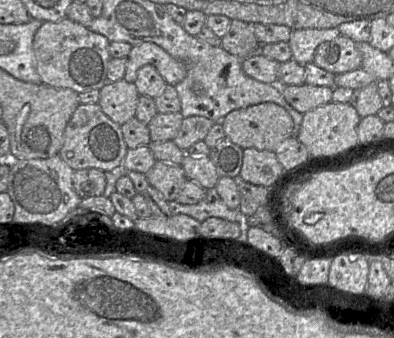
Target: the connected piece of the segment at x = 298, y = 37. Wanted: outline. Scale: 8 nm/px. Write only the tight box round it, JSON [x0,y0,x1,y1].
[288,28,339,65]

